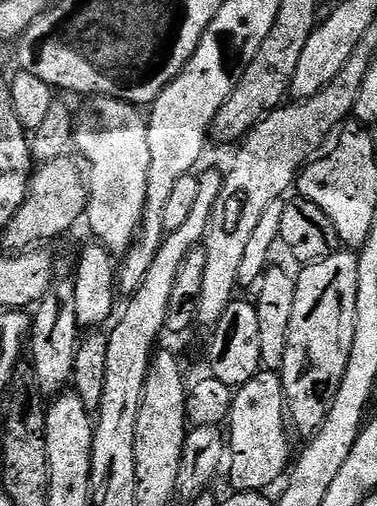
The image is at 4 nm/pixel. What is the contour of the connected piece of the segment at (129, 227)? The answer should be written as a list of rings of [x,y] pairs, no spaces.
[[[96,96],[89,102],[92,103],[81,114],[79,111],[78,121],[74,126],[74,146],[75,149],[80,149],[79,157],[86,167],[88,184],[86,223],[88,222],[89,228],[92,229],[91,237],[95,241],[101,242],[113,256],[123,256],[136,241],[144,220],[146,188],[150,176],[148,123],[145,115],[137,107],[131,102],[123,102],[121,98]]]

